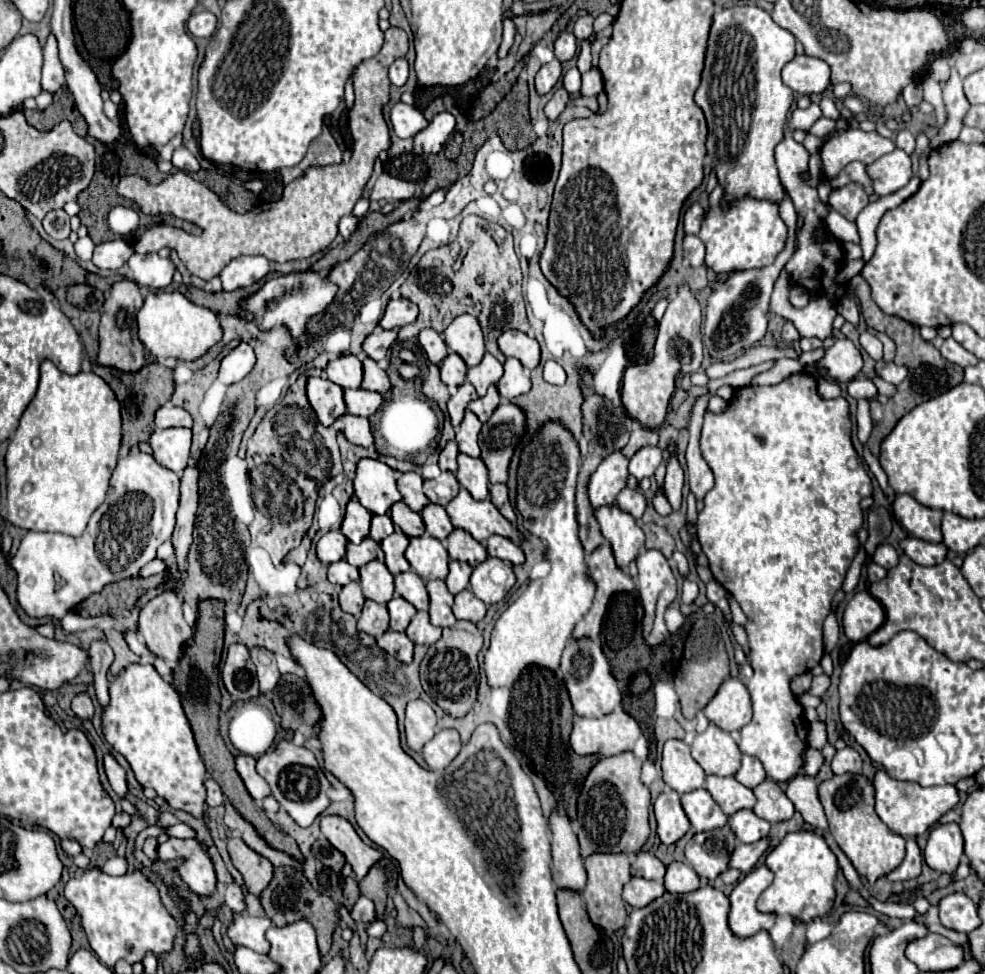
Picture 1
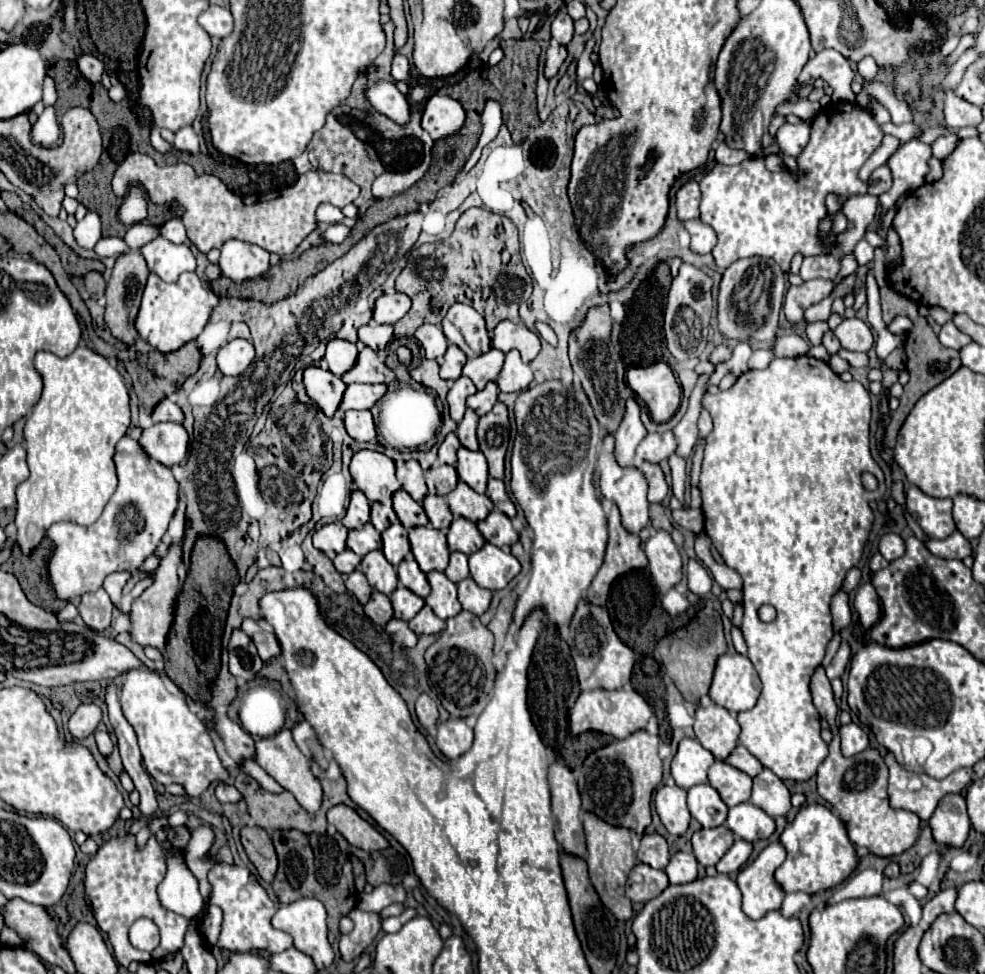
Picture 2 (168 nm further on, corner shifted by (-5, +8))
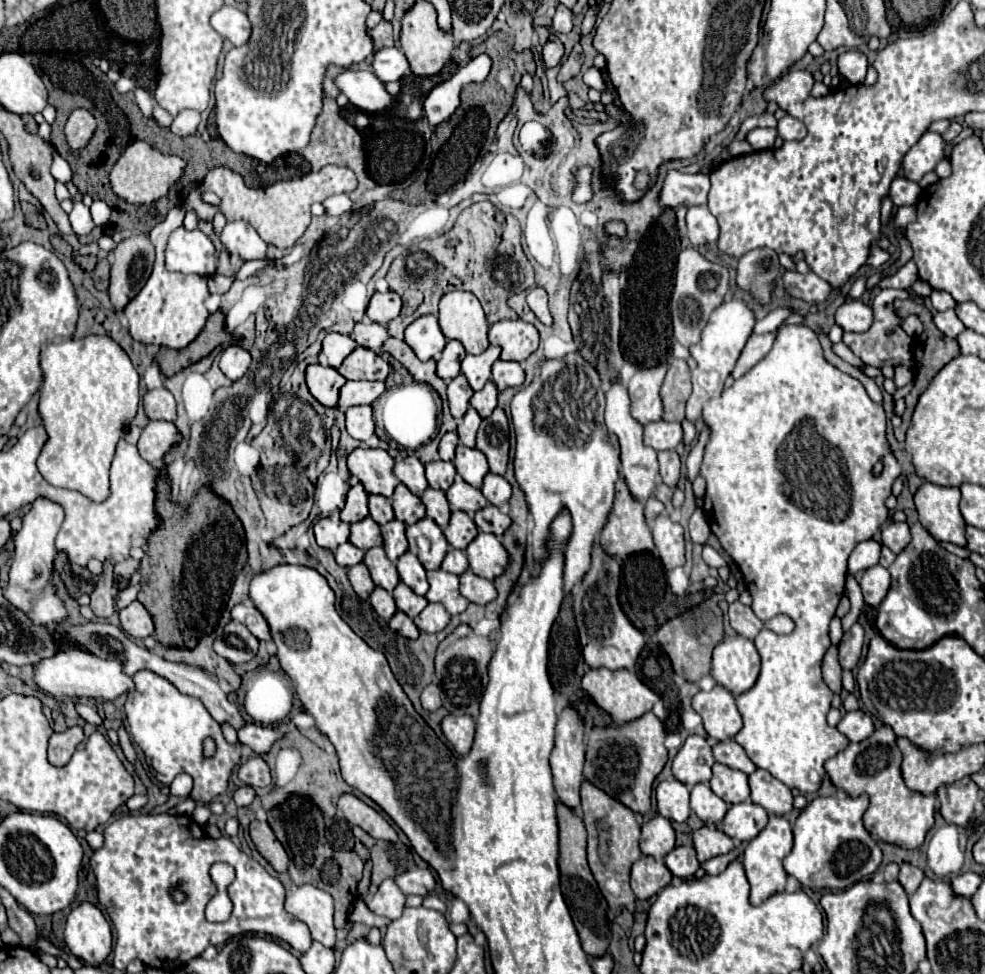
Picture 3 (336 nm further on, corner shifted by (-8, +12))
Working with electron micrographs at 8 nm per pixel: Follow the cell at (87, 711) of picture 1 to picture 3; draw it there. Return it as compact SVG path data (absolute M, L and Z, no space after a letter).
M73 726L63 734L55 732L49 740L49 762L53 766L59 766L59 768L65 766L71 760L73 752L81 740L83 740L83 728L81 726Z

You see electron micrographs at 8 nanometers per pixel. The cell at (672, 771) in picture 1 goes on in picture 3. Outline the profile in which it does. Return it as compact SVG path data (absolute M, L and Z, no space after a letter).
M689 736L673 760L673 776L687 788L711 780L711 766L715 764L711 744L701 736Z

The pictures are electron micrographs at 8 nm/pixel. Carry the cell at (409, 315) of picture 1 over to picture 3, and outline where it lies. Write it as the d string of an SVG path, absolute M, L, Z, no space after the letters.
M375 292L369 300L369 306L367 306L367 316L371 322L377 322L377 324L389 324L393 318L399 316L401 312L401 298L395 294L395 292Z

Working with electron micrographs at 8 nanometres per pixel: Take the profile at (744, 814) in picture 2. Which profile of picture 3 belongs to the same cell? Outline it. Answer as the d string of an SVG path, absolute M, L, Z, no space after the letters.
M741 802L741 804L733 804L725 818L723 818L723 832L731 838L737 838L741 842L749 842L753 840L753 836L757 836L757 832L761 832L761 828L765 828L767 824L767 810L753 804L753 802Z

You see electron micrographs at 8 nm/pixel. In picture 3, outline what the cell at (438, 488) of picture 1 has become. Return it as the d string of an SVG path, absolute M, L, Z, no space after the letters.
M443 460L429 462L425 466L425 474L427 474L427 482L429 482L431 488L437 488L437 490L445 492L453 484L455 466L451 462L443 462Z

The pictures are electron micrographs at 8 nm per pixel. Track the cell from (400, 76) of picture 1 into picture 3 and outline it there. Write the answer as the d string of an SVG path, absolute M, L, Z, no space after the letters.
M381 48L373 54L371 70L381 82L393 82L409 70L409 62L399 48Z

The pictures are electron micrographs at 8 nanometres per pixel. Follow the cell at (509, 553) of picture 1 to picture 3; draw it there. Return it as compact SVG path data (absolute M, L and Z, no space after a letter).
M487 504L485 508L477 510L473 518L475 518L475 526L479 530L491 532L495 536L501 536L511 524L511 518L507 514L503 514L503 512L499 512L499 508L493 506L493 504Z

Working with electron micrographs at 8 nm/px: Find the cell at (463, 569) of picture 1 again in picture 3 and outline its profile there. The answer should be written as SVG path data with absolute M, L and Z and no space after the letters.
M449 548L443 564L441 564L441 570L445 572L451 572L451 574L461 574L469 568L469 562L467 562L467 554L465 550L457 550L457 548Z

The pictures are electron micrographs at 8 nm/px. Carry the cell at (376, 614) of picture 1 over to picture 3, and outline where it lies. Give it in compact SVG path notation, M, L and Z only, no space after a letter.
M375 588L373 594L371 594L371 606L373 610L383 618L383 620L391 620L391 616L397 612L397 606L395 606L395 600L393 596L383 590L383 588Z

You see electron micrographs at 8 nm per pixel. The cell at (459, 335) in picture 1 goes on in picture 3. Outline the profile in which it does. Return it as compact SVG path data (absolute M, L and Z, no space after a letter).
M447 292L439 302L439 326L447 340L459 340L469 354L487 350L487 320L475 294Z

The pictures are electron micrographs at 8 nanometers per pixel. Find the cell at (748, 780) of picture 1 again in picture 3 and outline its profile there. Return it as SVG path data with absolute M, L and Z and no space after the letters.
M723 740L723 742L717 742L713 746L713 756L719 764L725 764L729 768L735 768L735 770L741 770L745 774L751 774L757 770L757 766L749 760L749 756L745 754L745 750L735 742L735 740Z

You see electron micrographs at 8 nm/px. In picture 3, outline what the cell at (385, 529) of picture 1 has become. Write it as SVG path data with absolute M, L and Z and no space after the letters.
M369 494L369 516L377 522L377 524L387 524L389 520L393 520L393 508L391 508L391 500L385 496L375 496Z

